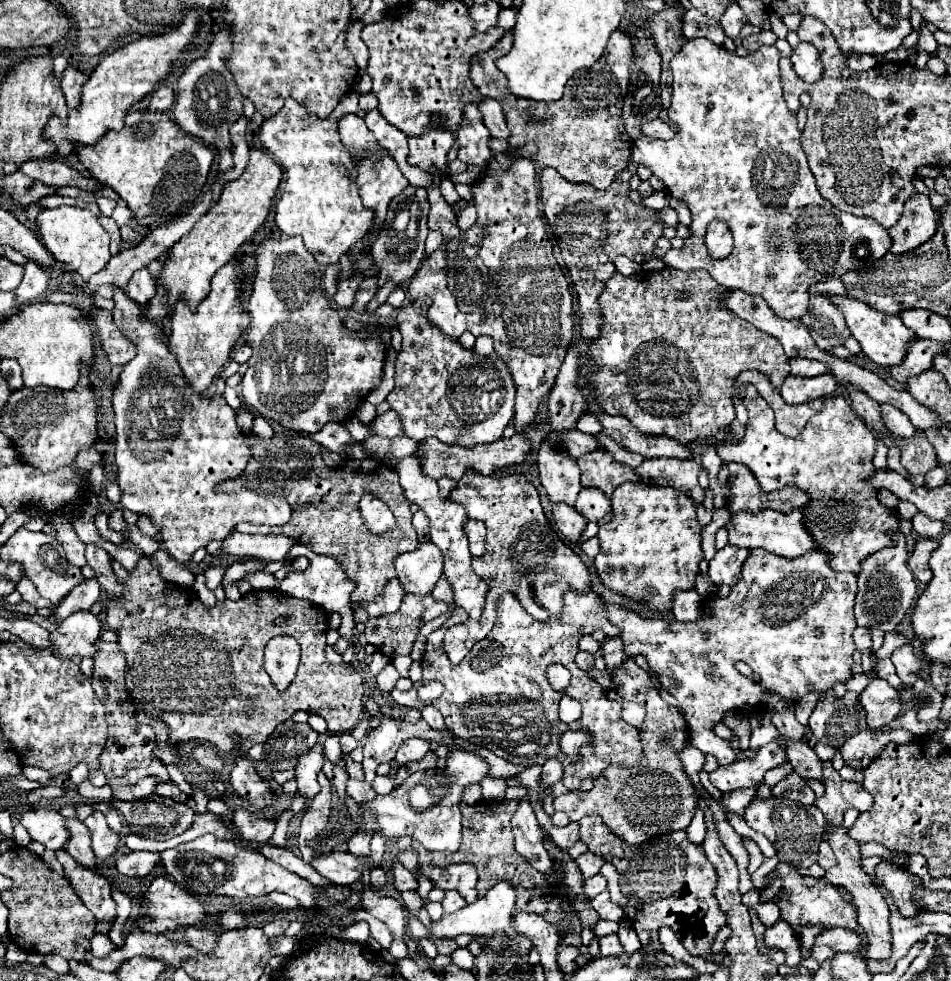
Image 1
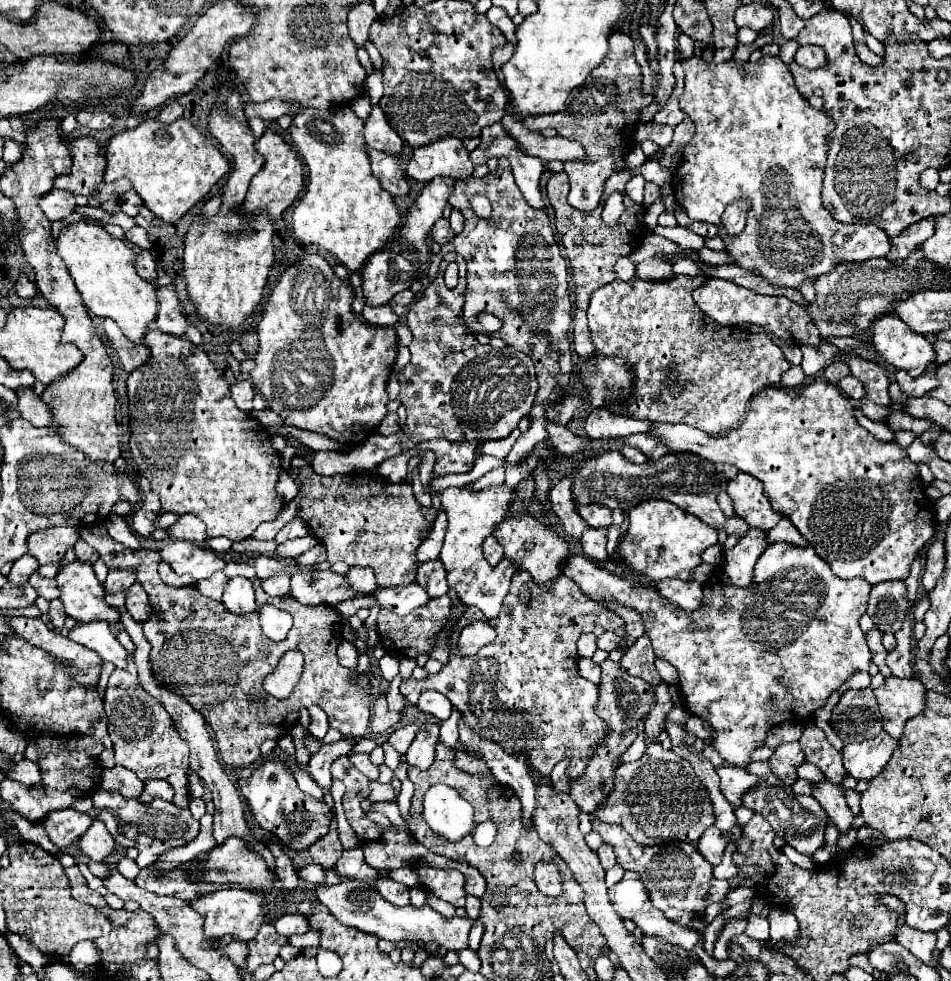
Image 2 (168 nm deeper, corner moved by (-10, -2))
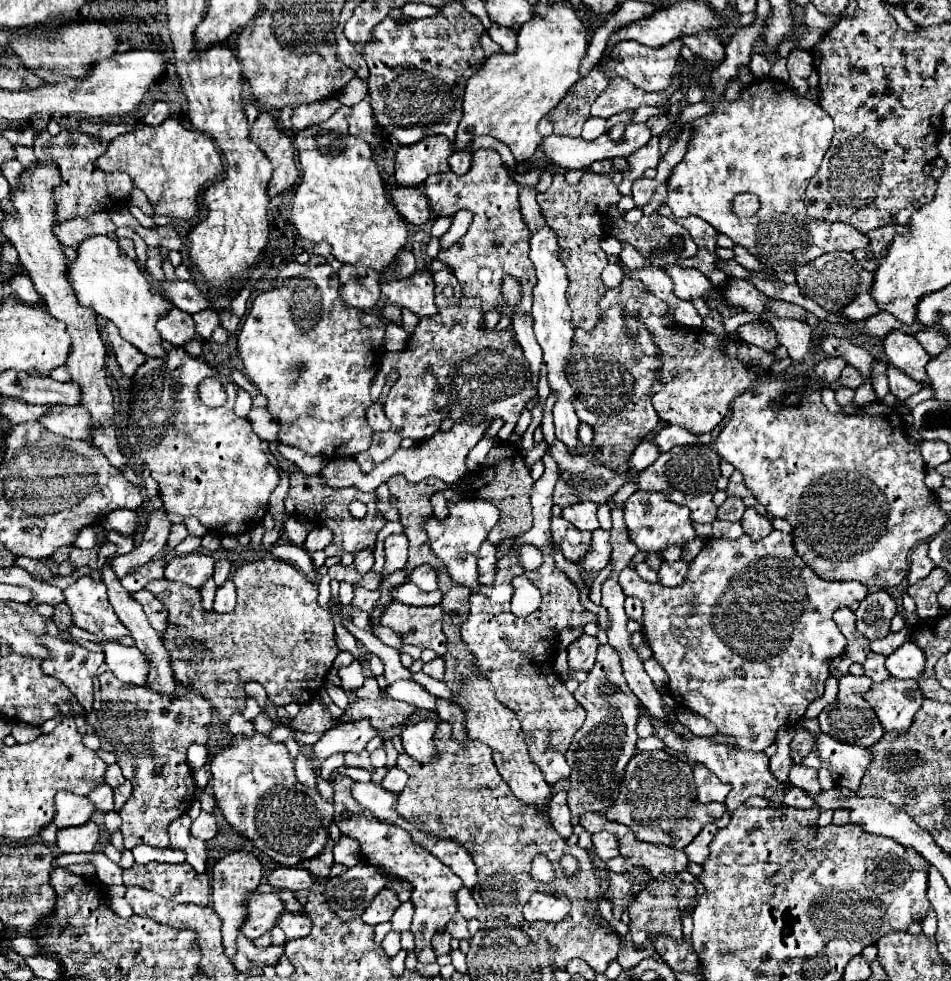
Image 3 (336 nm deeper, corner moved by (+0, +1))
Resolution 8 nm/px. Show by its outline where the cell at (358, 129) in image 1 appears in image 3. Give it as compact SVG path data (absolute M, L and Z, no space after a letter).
M387 185L387 193L391 195L397 211L405 221L413 225L423 225L429 221L429 201L417 187L397 187Z

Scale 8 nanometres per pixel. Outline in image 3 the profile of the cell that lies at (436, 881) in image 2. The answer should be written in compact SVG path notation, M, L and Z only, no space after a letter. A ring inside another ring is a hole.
M337 775L333 781L335 821L337 821L343 835L349 835L359 841L361 853L371 865L381 867L383 871L397 875L413 885L411 901L415 905L415 911L419 911L419 917L413 917L413 923L411 923L411 931L415 935L415 951L417 951L417 957L421 963L431 963L431 961L435 961L431 937L435 931L445 929L445 925L457 913L457 897L455 895L463 883L447 865L443 865L437 857L427 853L419 843L413 843L407 831L393 827L393 825L387 825L387 823L375 823L373 817L365 815L363 809L357 807L357 801L351 797L353 783L355 781L347 775ZM359 817L361 817L361 821L359 821Z

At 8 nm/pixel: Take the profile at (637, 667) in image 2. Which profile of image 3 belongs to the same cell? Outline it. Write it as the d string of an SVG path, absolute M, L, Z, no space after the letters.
M626 597L625 611L629 619L637 621L641 626L643 625L643 607L639 599Z

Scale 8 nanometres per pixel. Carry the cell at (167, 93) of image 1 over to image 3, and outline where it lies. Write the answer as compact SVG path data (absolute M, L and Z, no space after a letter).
M157 101L157 103L153 103L151 111L145 115L143 121L145 121L147 125L159 125L165 117L169 117L169 105L163 103L163 101Z

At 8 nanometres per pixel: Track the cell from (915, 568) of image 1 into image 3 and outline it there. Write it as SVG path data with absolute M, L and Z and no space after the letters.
M919 543L919 545L913 549L913 553L911 553L911 565L909 565L909 575L907 575L909 585L917 583L919 579L925 579L925 577L935 569L933 561L931 561L929 555L927 555L927 549L929 549L927 543Z

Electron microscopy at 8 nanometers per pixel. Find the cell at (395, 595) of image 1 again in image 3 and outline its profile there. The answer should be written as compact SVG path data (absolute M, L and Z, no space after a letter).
M405 581L403 585L393 587L391 591L391 599L397 603L405 603L405 605L415 605L415 607L425 607L425 605L439 605L441 601L441 591L433 591L433 593L425 593L419 587L415 587L411 581Z

